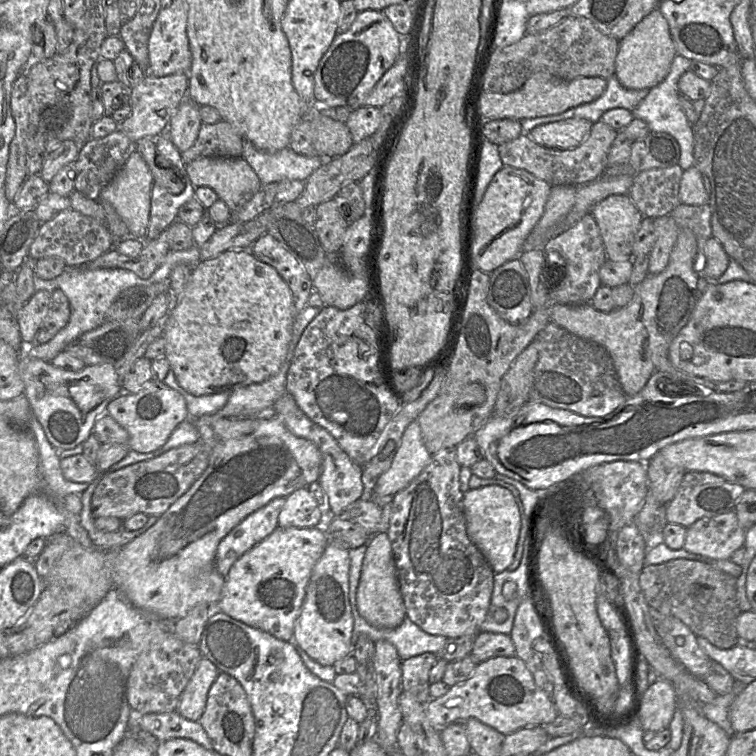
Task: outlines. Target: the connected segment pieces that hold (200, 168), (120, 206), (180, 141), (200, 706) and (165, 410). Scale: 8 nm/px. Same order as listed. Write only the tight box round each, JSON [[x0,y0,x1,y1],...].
[[186,157,262,210],[99,151,153,239],[166,96,202,153],[176,657,220,721],[106,380,189,453]]

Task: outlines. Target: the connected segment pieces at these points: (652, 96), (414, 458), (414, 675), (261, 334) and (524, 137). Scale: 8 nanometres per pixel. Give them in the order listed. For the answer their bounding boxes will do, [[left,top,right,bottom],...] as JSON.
[[632,55,694,171],[372,420,431,496],[401,652,437,704],[164,249,296,396],[498,121,618,186]]

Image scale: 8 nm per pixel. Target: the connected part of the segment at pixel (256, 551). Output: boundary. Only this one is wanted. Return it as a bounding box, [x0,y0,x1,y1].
[215,527,328,643]

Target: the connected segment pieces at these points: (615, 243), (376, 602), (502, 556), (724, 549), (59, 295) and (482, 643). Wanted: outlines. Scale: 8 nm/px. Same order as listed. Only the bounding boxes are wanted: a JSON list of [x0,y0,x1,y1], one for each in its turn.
[[591,195,643,261],[356,532,407,629],[463,485,521,571],[683,509,746,560],[35,288,70,344],[470,632,516,665]]

